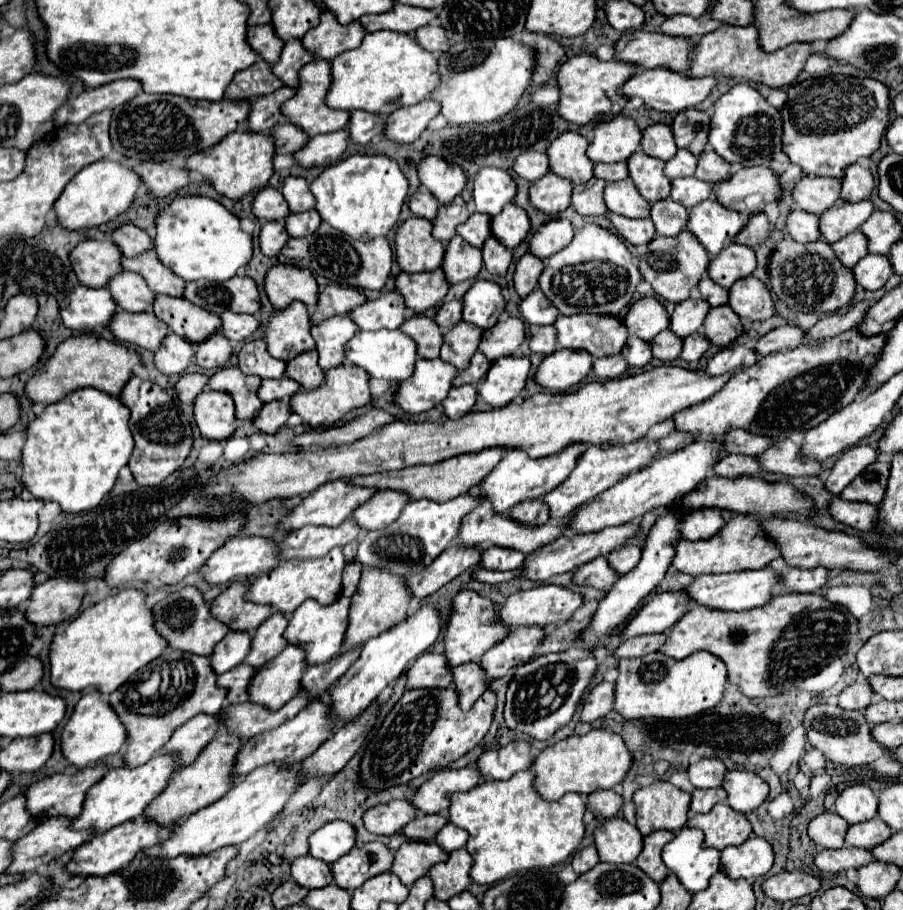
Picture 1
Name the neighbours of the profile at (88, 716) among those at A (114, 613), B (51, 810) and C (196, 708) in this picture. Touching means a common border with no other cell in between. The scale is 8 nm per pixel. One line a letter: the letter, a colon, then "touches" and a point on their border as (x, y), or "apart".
A: touches (95, 690)
B: touches (82, 768)
C: touches (117, 716)

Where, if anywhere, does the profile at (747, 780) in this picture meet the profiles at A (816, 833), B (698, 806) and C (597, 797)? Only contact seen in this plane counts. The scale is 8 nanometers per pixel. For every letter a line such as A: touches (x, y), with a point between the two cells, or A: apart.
A: apart
B: touches (726, 793)
C: apart

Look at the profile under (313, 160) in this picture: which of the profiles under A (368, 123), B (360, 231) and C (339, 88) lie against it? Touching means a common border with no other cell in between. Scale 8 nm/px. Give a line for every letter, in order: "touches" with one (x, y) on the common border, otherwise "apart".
A: touches (348, 137)
B: touches (330, 164)
C: apart

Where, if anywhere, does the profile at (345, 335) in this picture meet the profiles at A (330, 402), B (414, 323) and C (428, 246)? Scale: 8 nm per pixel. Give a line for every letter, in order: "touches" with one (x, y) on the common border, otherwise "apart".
A: touches (335, 367)
B: apart
C: apart

